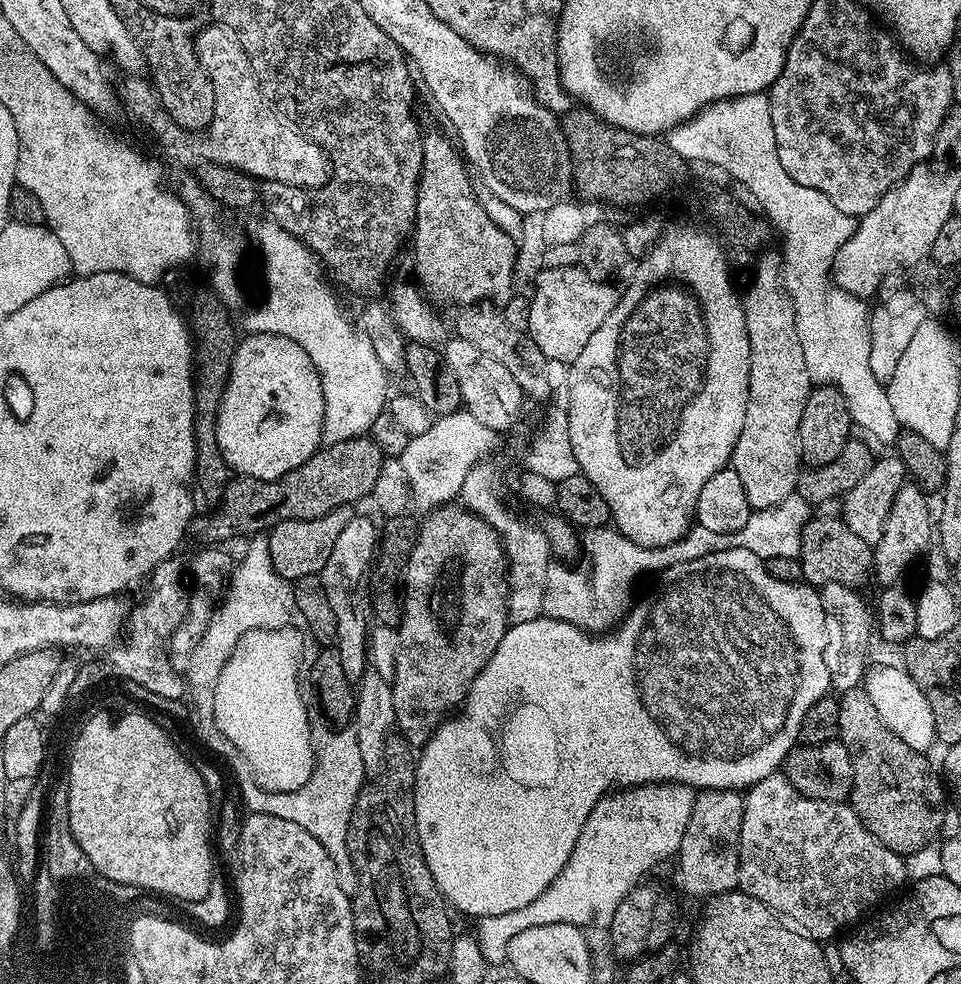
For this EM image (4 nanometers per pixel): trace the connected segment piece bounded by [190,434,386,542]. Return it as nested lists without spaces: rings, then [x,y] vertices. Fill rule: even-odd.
[[[365,434],[321,447],[315,456],[302,462],[302,466],[290,470],[290,474],[286,474],[281,480],[259,480],[237,475],[229,479],[224,497],[209,511],[212,513],[209,516],[197,515],[193,519],[190,525],[191,531],[197,532],[204,542],[224,542],[220,540],[228,540],[231,536],[252,538],[257,534],[267,533],[275,524],[281,524],[287,520],[322,518],[322,514],[330,514],[330,510],[335,508],[356,506],[363,496],[371,497],[375,493],[378,474],[382,474],[385,459],[383,449],[372,440],[370,435]]]

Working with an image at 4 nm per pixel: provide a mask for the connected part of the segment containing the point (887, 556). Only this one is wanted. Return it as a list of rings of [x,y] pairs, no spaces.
[[[905,482],[898,490],[894,502],[888,511],[888,517],[885,520],[885,528],[882,530],[881,540],[872,548],[872,572],[874,580],[880,583],[880,586],[896,586],[901,583],[900,575],[912,564],[915,556],[920,556],[928,548],[928,543],[934,540],[934,512],[928,509],[929,497],[914,482]]]

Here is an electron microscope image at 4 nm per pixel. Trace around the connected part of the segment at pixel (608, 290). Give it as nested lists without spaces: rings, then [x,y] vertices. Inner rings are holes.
[[[577,266],[564,269],[547,269],[545,276],[536,284],[536,293],[532,296],[532,305],[528,308],[526,332],[545,361],[557,360],[561,366],[567,366],[582,354],[590,334],[606,322],[606,318],[616,306],[618,292],[611,283],[595,280]]]

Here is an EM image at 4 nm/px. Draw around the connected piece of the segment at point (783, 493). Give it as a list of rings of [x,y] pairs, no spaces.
[[[764,250],[759,253],[760,261],[756,264],[756,277],[748,288],[748,293],[743,293],[744,313],[746,314],[746,334],[750,338],[750,378],[748,379],[748,401],[746,402],[746,422],[742,422],[742,434],[738,434],[738,442],[733,446],[730,466],[738,474],[742,482],[742,490],[746,490],[746,502],[754,510],[766,507],[778,506],[783,500],[795,493],[796,483],[802,471],[800,458],[800,423],[802,422],[802,410],[806,410],[806,398],[812,392],[814,383],[806,370],[806,354],[802,354],[802,342],[798,342],[798,326],[794,322],[794,302],[790,298],[790,290],[784,281],[784,266],[779,251]]]

